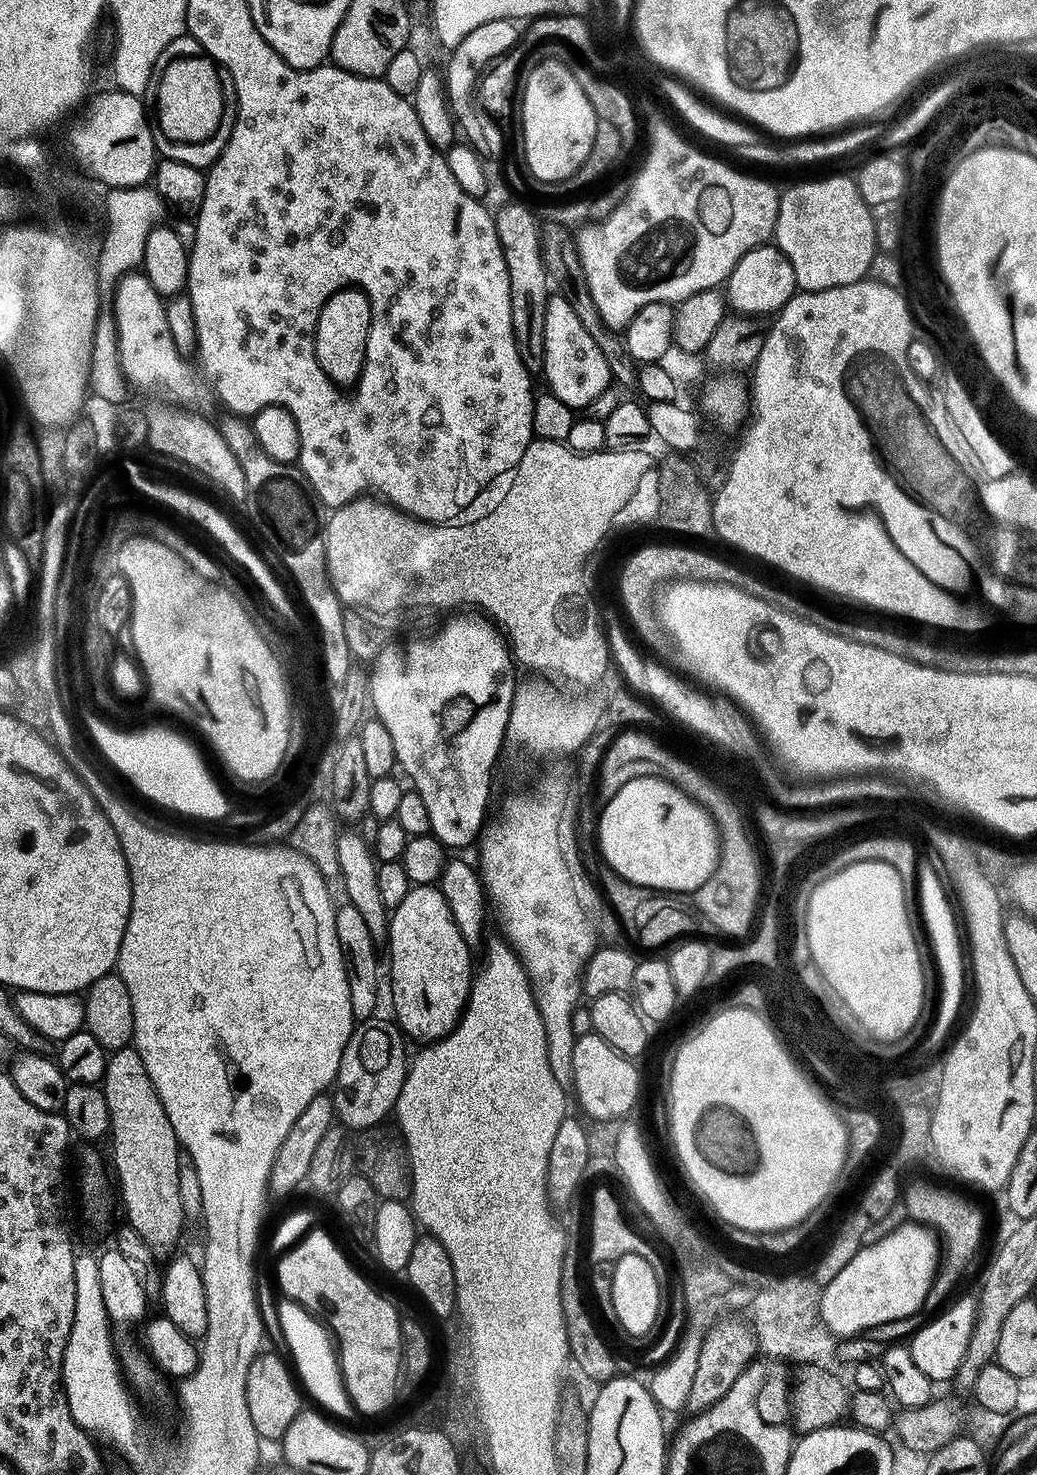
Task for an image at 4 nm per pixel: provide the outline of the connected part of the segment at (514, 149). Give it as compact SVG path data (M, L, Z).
M549 14L546 16L535 17L535 19L533 19L531 23L529 23L527 27L525 27L529 28L526 29L525 32L523 29L523 31L521 31L519 35L517 35L512 49L510 49L509 52L504 53L504 55L501 56L499 60L495 61L495 63L493 63L491 67L489 67L487 71L485 71L483 75L481 75L478 81L479 107L483 108L484 111L488 113L488 117L492 119L492 123L498 126L498 130L500 131L502 138L504 139L504 147L509 157L511 155L519 157L522 152L522 125L520 122L520 105L522 103L522 92L518 87L518 80L516 84L516 75L519 74L520 67L523 66L524 59L527 58L528 52L534 51L535 48L539 46L539 44L542 44L541 46L544 46L549 42L556 42L552 40L561 40L561 42L564 43L562 45L567 46L572 50L584 50L582 48L587 46L588 39L590 39L592 36L592 32L590 29L588 29L588 24L586 21L584 21L586 19L583 15L573 15L571 17L572 25L568 25L567 18L560 15L561 14Z

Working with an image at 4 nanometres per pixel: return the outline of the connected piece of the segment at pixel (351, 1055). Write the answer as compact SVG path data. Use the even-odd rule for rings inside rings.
M373 1018L357 1023L346 1042L331 1093L339 1123L349 1130L372 1130L393 1115L406 1075L405 1037L395 1023Z

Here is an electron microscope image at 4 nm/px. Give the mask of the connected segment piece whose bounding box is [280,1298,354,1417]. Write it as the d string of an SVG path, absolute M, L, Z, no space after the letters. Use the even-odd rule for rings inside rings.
M287 1298L281 1299L281 1301L280 1332L284 1335L284 1344L288 1347L287 1355L290 1360L290 1355L292 1355L291 1363L294 1365L295 1375L298 1377L303 1391L307 1395L309 1392L321 1404L319 1407L333 1417L353 1415L352 1400L348 1397L348 1391L344 1389L344 1376L340 1372L338 1349L329 1329L298 1301Z

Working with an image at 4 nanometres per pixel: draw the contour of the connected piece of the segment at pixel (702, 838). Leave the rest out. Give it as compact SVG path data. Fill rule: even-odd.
M656 774L635 777L622 786L615 799L605 803L602 809L604 813L598 816L598 852L600 848L604 864L629 883L647 890L661 888L664 892L692 894L716 873L721 839L712 816L666 778Z

